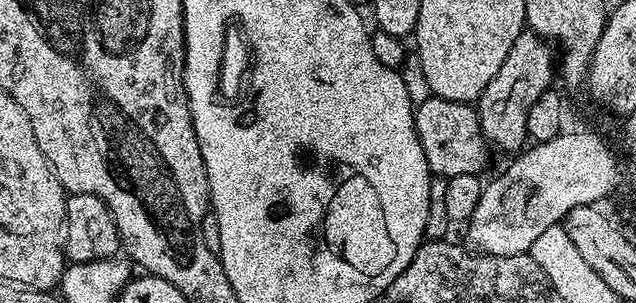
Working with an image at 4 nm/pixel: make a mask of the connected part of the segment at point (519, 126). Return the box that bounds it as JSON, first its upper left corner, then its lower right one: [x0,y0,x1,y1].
[474,32,554,151]

